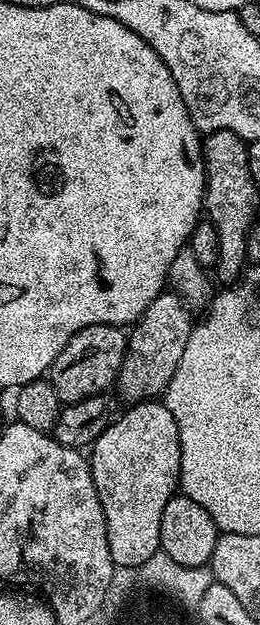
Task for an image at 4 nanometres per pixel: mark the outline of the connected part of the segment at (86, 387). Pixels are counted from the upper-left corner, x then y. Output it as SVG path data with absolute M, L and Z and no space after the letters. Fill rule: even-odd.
M98 324L81 330L57 354L51 363L49 379L57 398L63 404L76 404L88 400L91 396L106 393L107 387L114 385L119 379L121 362L125 358L128 333L117 324Z

